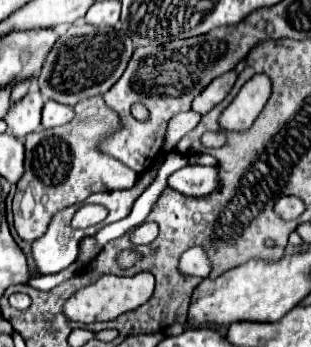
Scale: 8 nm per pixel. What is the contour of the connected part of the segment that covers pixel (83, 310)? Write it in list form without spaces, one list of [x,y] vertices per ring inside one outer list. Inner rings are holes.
[[[140,272],[140,274],[132,276],[132,278],[108,274],[108,276],[102,276],[98,282],[78,290],[78,294],[72,296],[64,304],[64,312],[66,312],[68,318],[72,318],[76,322],[84,322],[84,324],[114,320],[116,316],[146,304],[150,300],[152,292],[154,292],[154,278],[150,278],[150,272]]]

